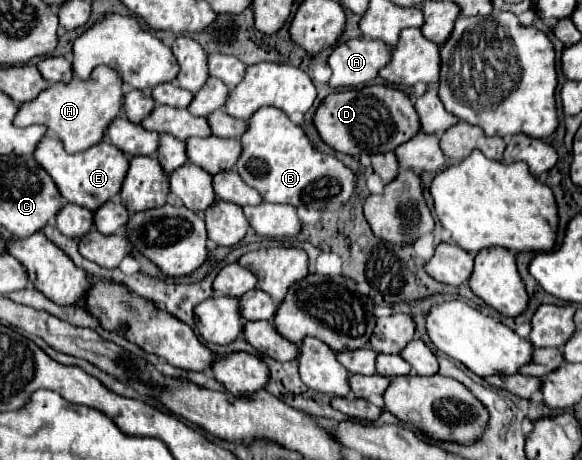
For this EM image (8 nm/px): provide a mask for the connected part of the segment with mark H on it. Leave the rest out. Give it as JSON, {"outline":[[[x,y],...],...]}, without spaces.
{"outline":[[[96,67],[88,81],[72,79],[70,83],[50,85],[36,101],[20,105],[20,113],[16,115],[16,125],[48,125],[50,133],[64,141],[68,153],[86,151],[92,145],[104,139],[106,127],[120,115],[122,111],[122,77],[118,71],[110,67]]]}

